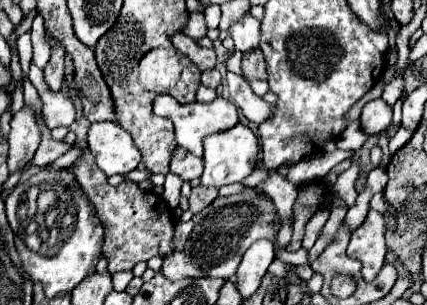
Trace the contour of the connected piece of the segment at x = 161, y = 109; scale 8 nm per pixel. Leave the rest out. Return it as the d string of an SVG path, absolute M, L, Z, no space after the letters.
M161 94L155 97L153 101L153 112L157 116L169 118L175 124L175 138L177 144L187 148L195 156L203 156L203 138L211 134L219 134L223 130L229 130L231 126L239 124L239 112L237 108L225 100L225 98L215 98L211 104L179 104L177 100L168 94Z

